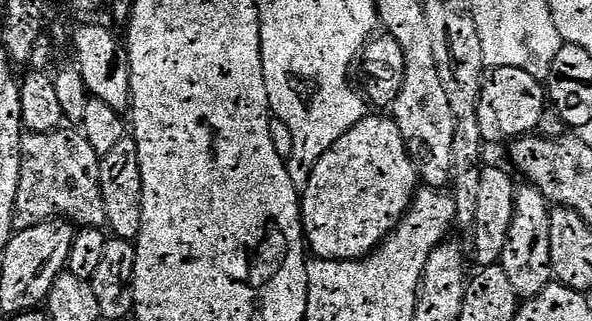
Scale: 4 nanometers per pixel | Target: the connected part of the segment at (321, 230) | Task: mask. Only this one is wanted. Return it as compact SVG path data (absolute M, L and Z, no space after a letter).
M359 127L348 131L345 135L337 141L334 146L328 150L320 159L320 163L316 163L316 167L312 171L312 175L308 179L306 188L301 190L300 200L302 202L302 231L306 238L306 243L309 252L315 258L321 258L323 261L355 261L371 254L387 236L393 232L401 219L405 216L407 209L410 208L411 201L414 200L415 193L420 188L420 178L414 161L410 157L410 152L406 149L404 139L400 135L397 127L389 127L390 129L366 129L367 127Z

